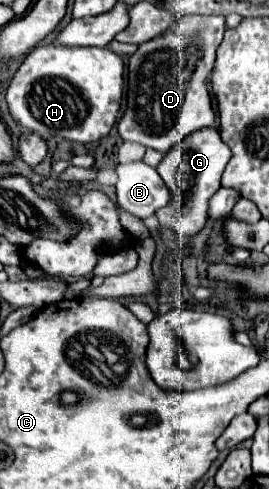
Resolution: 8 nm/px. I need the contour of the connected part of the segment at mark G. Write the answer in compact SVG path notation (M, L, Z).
M204 128L190 134L182 144L172 148L160 166L156 168L166 186L172 190L174 198L164 208L156 210L156 218L162 228L170 228L180 234L180 242L188 244L188 238L198 234L208 220L208 200L220 190L220 178L230 160L230 150L222 142L218 130Z

